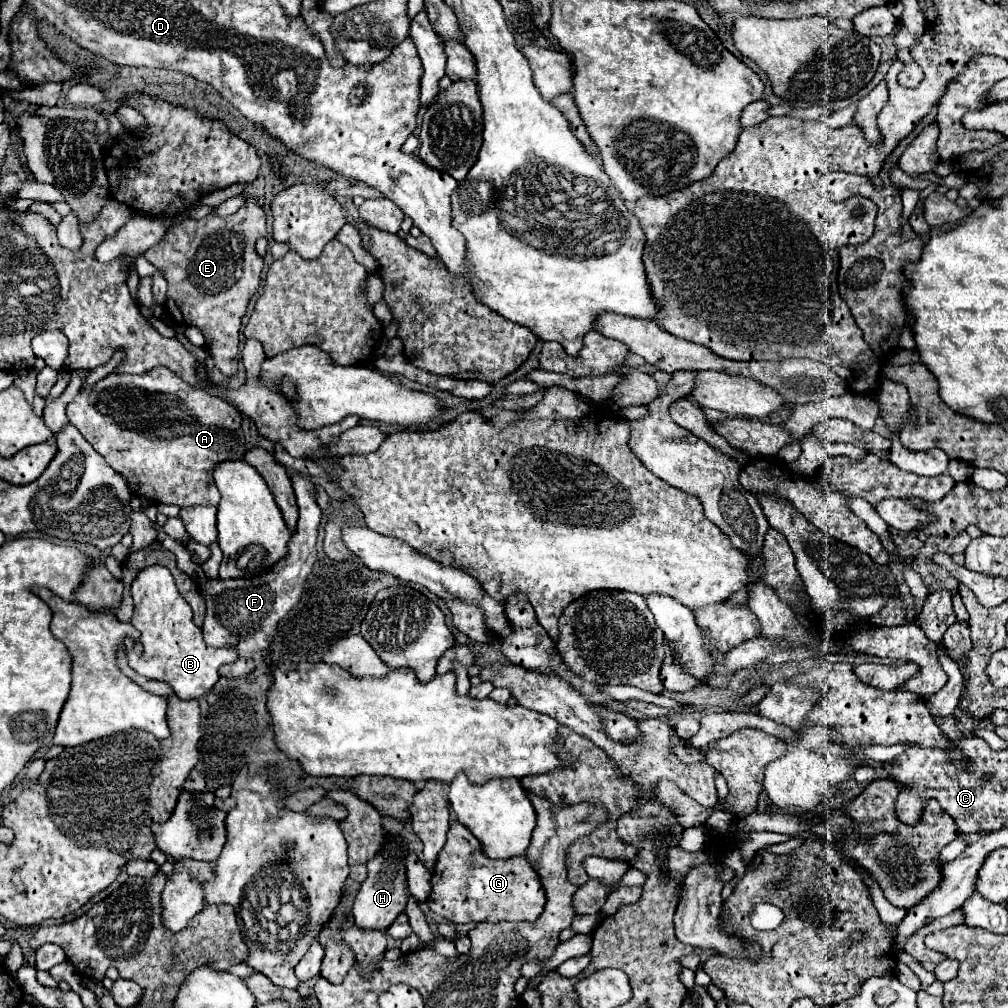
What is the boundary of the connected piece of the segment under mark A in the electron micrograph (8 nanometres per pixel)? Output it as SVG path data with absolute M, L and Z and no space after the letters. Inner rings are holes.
M158 366L146 374L118 374L112 372L92 386L86 386L68 406L68 420L86 436L86 440L96 448L98 454L122 476L126 476L128 486L134 496L146 496L152 502L166 502L180 508L194 504L220 502L220 492L214 484L214 466L224 460L240 460L246 452L246 440L242 432L242 416L238 410L210 396L176 376L172 370Z

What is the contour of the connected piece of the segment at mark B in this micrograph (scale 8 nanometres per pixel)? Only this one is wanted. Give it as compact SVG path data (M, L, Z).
M162 564L146 566L138 572L138 578L132 582L132 598L134 598L134 616L132 624L140 630L140 642L144 646L144 654L128 654L130 668L138 674L168 682L176 696L182 700L200 698L206 694L220 678L220 666L238 660L236 648L214 648L208 646L202 638L202 628L192 622L192 608L180 596L170 570Z

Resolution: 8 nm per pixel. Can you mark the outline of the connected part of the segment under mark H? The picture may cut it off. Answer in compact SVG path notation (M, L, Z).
M388 832L382 850L368 862L368 878L362 882L360 892L352 906L354 922L360 924L360 928L386 930L394 922L394 918L406 908L410 894L406 884L406 866L404 866L406 854L408 854L408 844Z

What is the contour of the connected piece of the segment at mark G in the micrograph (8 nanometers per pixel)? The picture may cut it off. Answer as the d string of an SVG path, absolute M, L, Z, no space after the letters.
M452 822L448 840L438 854L432 870L432 892L428 906L448 922L496 922L526 920L534 922L546 904L546 892L538 872L526 856L494 860L484 854L480 840L460 822Z

